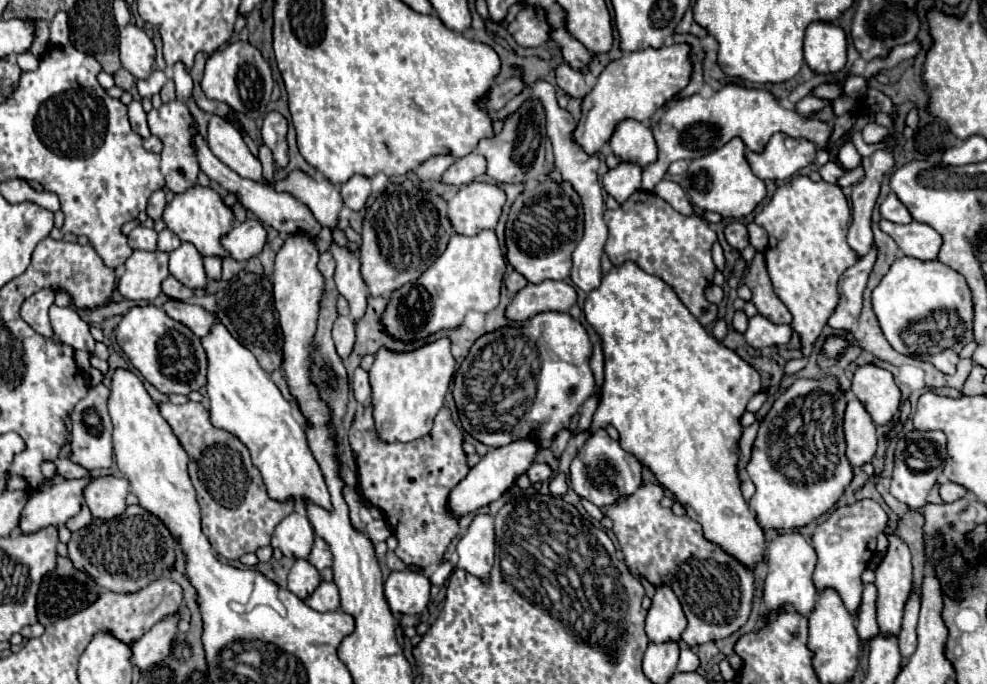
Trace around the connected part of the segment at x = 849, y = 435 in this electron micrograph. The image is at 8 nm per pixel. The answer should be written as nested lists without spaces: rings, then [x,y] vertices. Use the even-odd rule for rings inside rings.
[[[851,400],[843,416],[843,432],[847,444],[847,460],[851,466],[861,468],[871,462],[877,452],[875,424],[859,400]]]

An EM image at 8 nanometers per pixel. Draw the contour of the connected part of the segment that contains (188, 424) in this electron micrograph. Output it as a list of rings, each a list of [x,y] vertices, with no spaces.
[[[189,400],[179,406],[161,402],[159,412],[171,424],[175,436],[189,454],[189,476],[197,490],[203,532],[217,554],[227,560],[239,560],[243,554],[257,552],[267,546],[271,542],[273,528],[295,510],[295,502],[277,502],[269,498],[265,482],[249,458],[249,450],[237,436],[215,428],[209,422],[209,416],[205,418],[205,406],[201,402]]]

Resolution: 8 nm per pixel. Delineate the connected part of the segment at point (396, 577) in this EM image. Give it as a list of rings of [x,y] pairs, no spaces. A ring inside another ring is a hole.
[[[391,572],[385,580],[385,600],[393,612],[419,614],[429,602],[429,578],[423,572]]]

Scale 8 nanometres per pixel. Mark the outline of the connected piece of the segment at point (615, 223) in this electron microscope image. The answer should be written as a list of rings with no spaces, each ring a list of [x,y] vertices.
[[[639,190],[617,210],[605,210],[605,222],[609,226],[605,252],[615,266],[633,260],[647,274],[659,276],[669,286],[673,286],[683,304],[703,326],[717,322],[717,306],[705,300],[705,288],[711,286],[715,276],[711,248],[717,242],[717,234],[703,218],[685,216],[673,210],[671,204],[667,204],[657,194]]]

